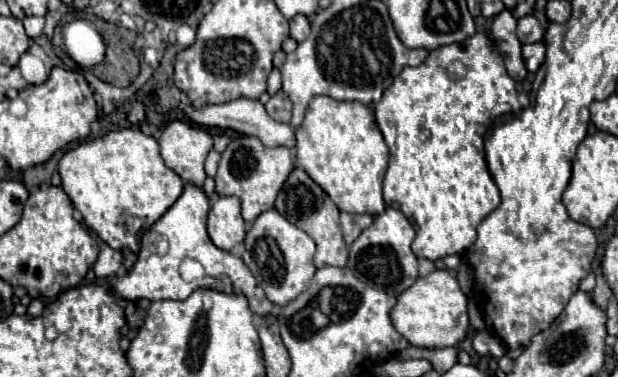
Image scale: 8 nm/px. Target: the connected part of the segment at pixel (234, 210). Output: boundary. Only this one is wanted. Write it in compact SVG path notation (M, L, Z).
M234 196L218 198L210 206L208 234L210 234L210 240L222 250L232 250L236 244L244 242L246 228L240 214L238 198Z

